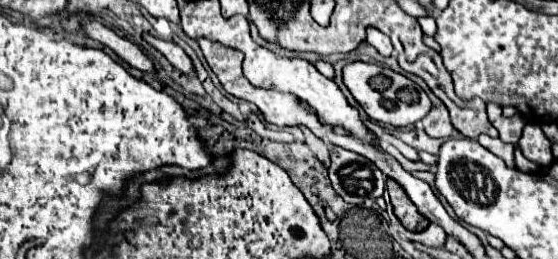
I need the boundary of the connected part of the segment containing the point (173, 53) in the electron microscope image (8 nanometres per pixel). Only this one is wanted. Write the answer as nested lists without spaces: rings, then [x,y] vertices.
[[[142,34],[142,38],[144,38],[148,44],[152,44],[158,52],[162,52],[174,68],[178,68],[178,70],[184,72],[184,74],[194,74],[192,60],[188,58],[188,54],[186,54],[178,44],[168,42],[168,40],[162,40],[162,38],[156,38],[156,36],[152,36],[152,34]]]

